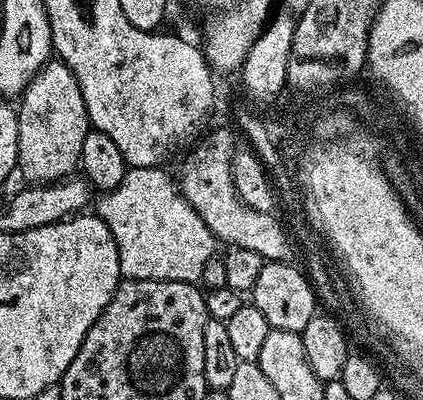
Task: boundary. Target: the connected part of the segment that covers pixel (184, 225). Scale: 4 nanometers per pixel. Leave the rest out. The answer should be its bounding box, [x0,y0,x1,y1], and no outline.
[97,167,216,279]

